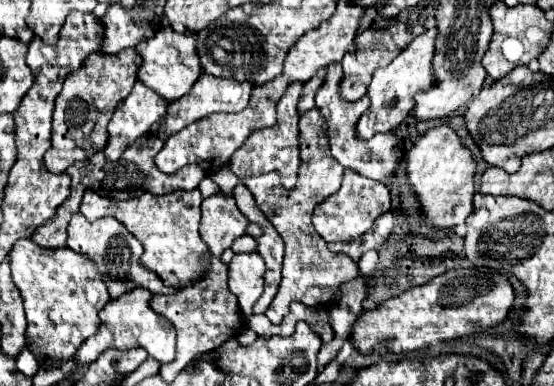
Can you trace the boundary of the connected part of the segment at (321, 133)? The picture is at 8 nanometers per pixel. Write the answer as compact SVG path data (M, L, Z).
M317 108L309 110L299 120L299 158L301 158L301 166L297 174L297 186L293 190L285 190L283 186L279 186L279 174L275 172L243 180L243 184L253 194L259 210L267 216L267 220L275 226L275 230L285 242L283 280L275 300L265 312L265 316L273 324L281 324L293 300L303 302L305 306L329 304L333 296L337 296L337 288L341 288L345 280L353 280L353 276L359 276L357 264L345 254L331 252L327 248L327 242L321 240L321 236L317 236L311 224L311 214L315 206L321 204L321 200L329 198L333 192L337 192L343 180L343 166L333 158L329 150L325 120L323 116L319 116Z

